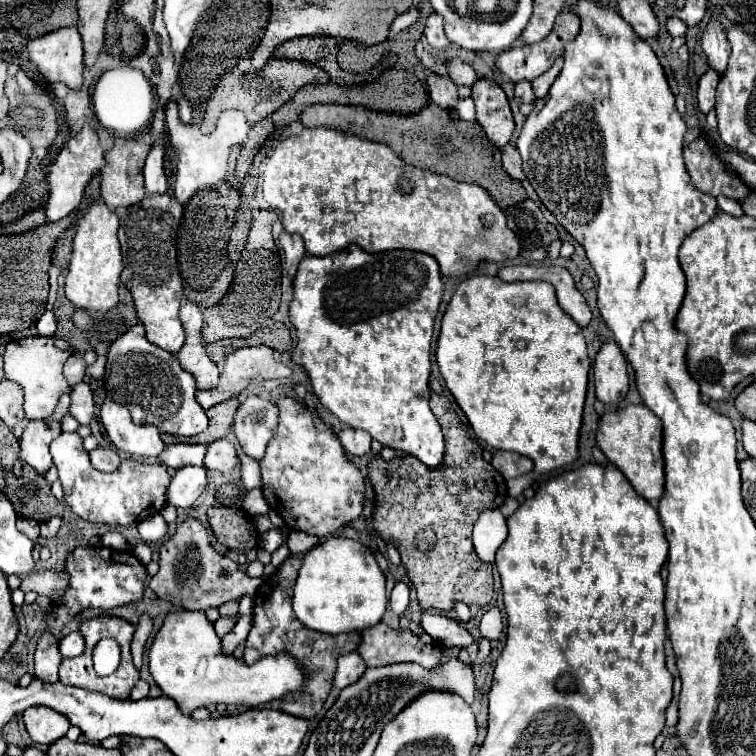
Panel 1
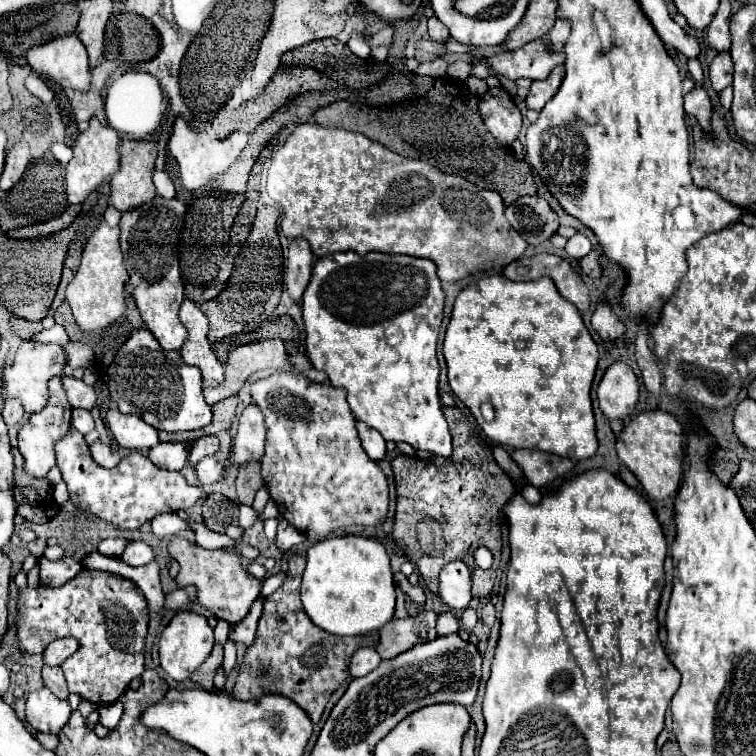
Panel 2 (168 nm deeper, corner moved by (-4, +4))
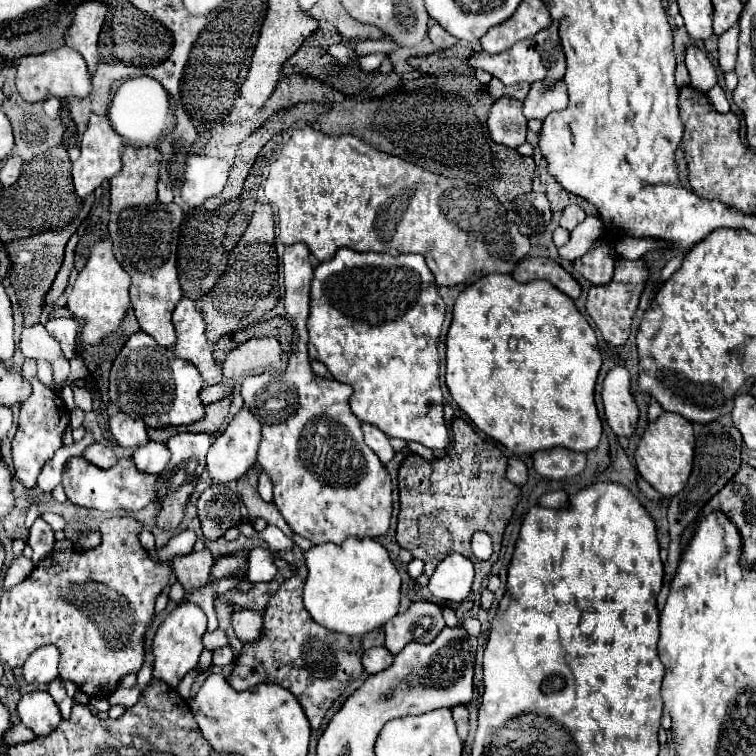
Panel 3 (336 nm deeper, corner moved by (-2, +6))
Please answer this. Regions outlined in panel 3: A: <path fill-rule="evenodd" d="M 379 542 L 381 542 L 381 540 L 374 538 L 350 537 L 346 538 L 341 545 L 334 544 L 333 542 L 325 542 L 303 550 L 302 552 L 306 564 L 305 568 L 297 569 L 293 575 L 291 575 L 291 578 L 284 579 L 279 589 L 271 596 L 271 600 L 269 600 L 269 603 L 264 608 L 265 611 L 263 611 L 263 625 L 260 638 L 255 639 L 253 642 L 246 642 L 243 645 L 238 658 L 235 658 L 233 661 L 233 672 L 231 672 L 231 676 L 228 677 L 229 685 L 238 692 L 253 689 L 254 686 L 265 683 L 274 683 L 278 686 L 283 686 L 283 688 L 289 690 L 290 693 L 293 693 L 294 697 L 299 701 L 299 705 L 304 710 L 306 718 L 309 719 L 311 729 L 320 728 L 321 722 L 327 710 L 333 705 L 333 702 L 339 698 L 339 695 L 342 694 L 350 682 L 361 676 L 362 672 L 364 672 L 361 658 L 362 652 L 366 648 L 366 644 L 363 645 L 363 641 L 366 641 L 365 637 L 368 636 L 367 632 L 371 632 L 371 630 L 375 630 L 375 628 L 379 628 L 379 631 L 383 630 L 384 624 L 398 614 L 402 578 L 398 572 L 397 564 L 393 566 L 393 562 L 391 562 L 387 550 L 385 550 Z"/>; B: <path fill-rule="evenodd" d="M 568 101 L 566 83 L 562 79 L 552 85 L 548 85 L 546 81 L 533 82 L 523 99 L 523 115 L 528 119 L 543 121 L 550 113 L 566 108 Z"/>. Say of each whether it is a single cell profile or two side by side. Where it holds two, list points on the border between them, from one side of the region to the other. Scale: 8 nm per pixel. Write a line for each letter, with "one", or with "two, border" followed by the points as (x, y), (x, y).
A: two, border (305, 568), (306, 572), (301, 598), (308, 614), (330, 631), (364, 637)
B: one

